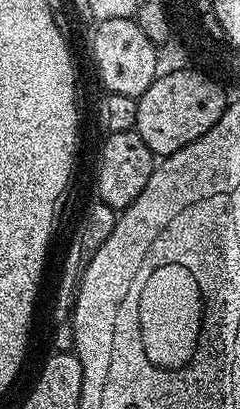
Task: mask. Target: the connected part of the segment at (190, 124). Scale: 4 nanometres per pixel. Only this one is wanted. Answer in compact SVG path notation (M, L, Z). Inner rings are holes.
M175 69L161 73L146 88L146 92L138 100L138 116L136 117L135 133L152 150L153 155L167 156L186 148L201 131L207 130L211 121L220 116L221 90L205 82L196 74L177 74Z

